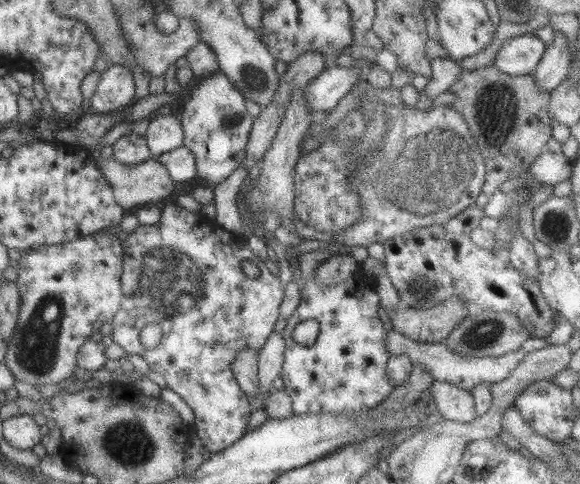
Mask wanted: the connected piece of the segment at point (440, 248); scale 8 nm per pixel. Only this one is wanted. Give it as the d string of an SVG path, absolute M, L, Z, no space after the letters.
M473 204L455 217L448 219L444 224L417 228L413 232L393 237L385 242L386 266L384 269L397 289L400 301L405 301L407 307L410 308L431 309L456 295L460 299L468 301L474 310L512 313L517 316L519 321L528 326L532 337L546 338L558 323L553 320L553 314L557 311L551 309L547 303L537 278L522 275L521 271L517 271L512 266L507 254L493 255L492 250L486 250L473 244L470 235L473 229L479 226L483 216L485 216L483 208Z

